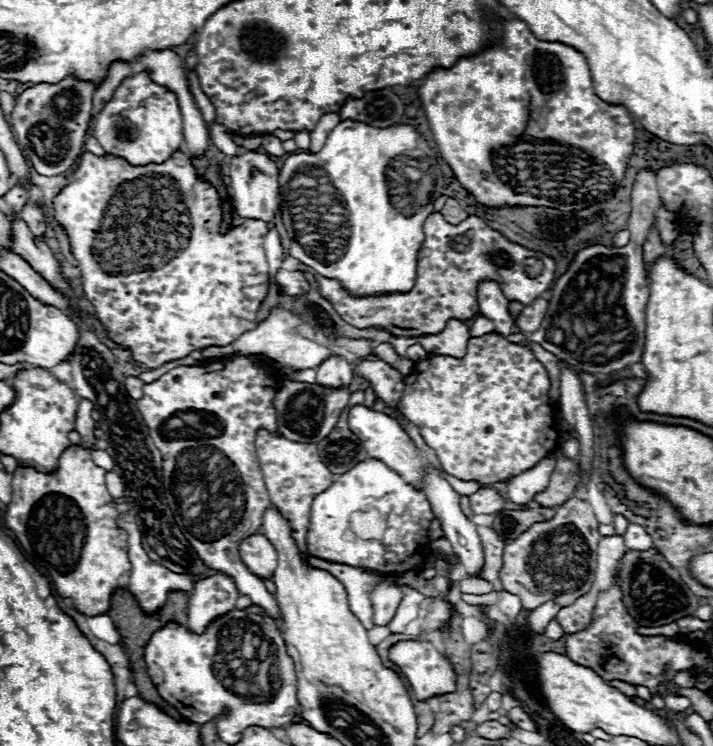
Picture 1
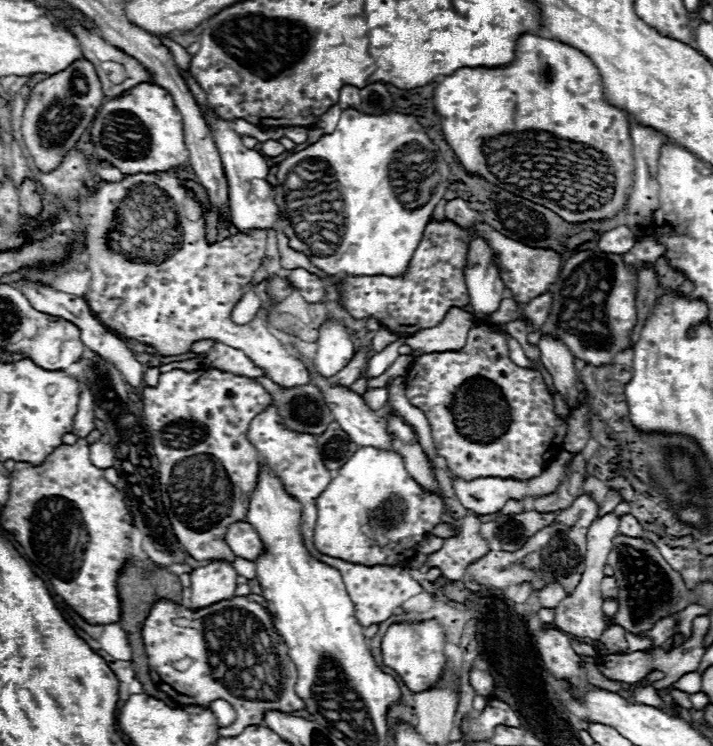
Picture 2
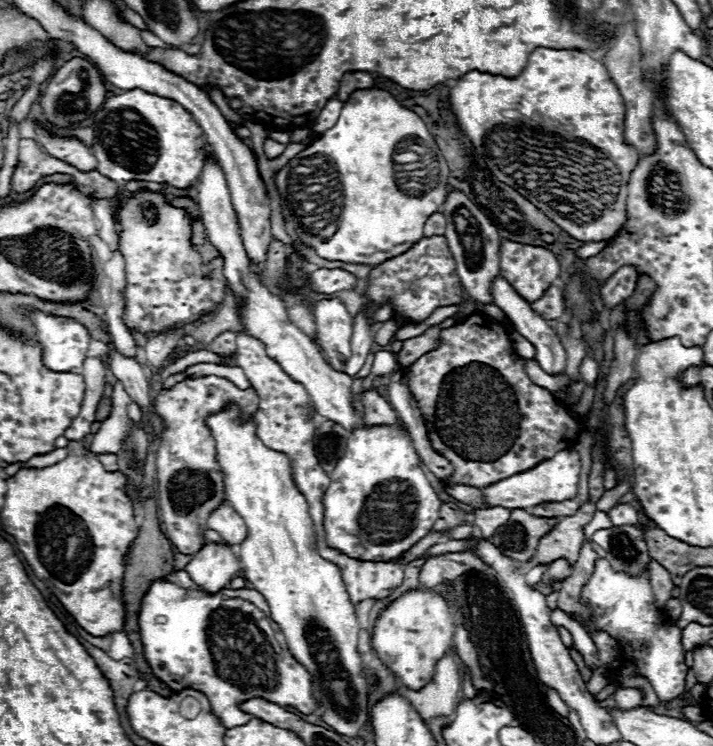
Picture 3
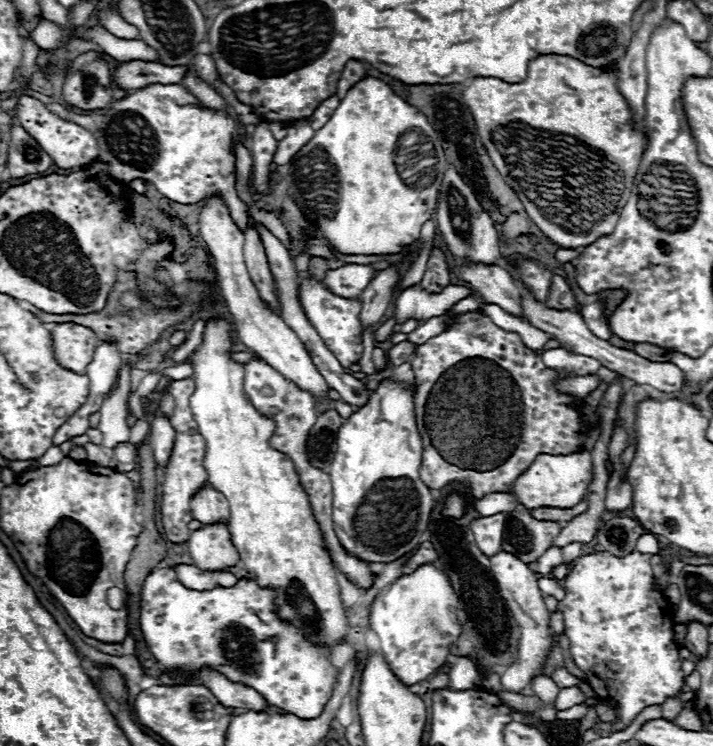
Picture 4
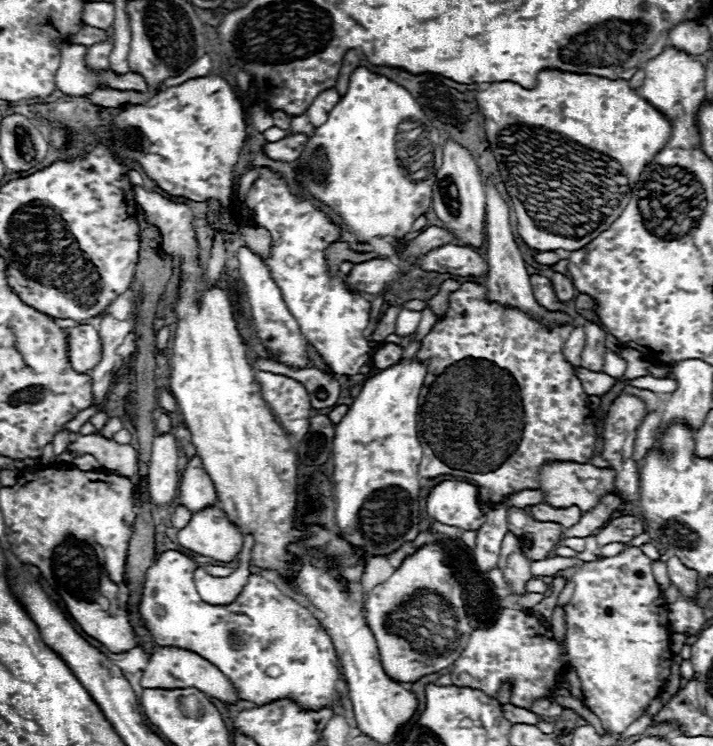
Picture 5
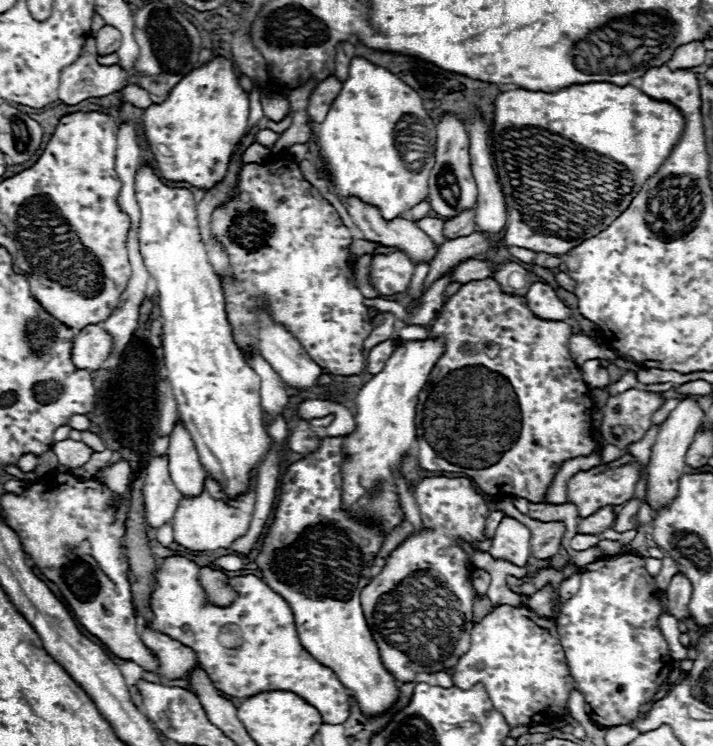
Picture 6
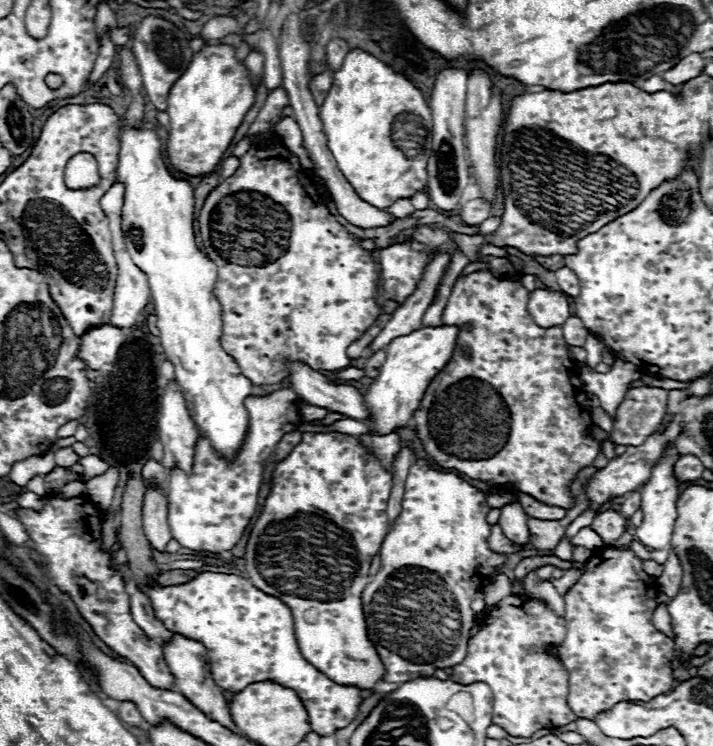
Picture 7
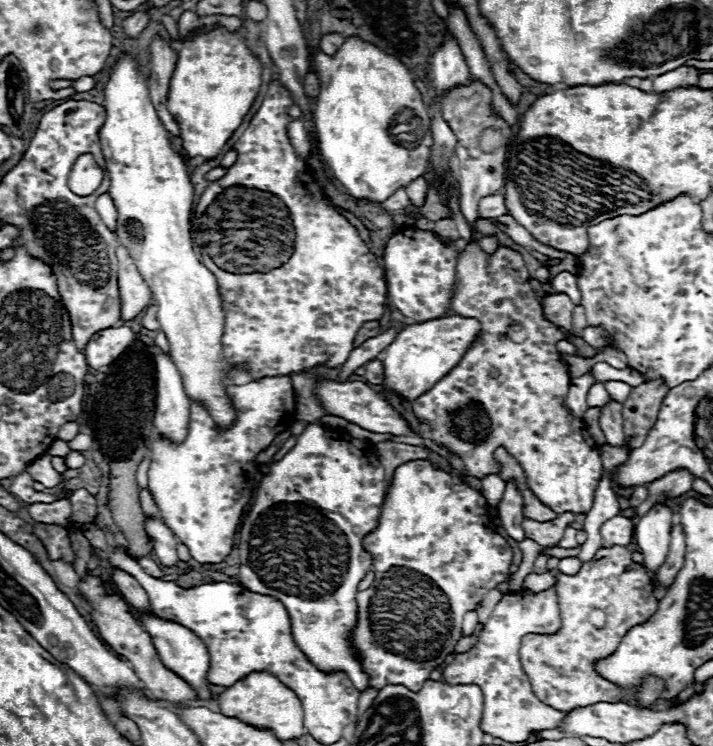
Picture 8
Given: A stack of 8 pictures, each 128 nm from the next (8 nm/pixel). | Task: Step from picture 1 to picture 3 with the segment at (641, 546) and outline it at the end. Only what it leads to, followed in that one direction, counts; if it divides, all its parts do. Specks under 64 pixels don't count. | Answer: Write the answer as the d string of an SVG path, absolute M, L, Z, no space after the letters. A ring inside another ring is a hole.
M624 502L624 504L616 504L610 512L608 512L610 520L614 526L622 526L622 524L638 524L638 512L632 504Z

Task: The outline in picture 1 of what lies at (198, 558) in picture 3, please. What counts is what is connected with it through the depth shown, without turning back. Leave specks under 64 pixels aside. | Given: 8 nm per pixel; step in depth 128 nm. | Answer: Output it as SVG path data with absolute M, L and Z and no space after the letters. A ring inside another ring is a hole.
M214 572L208 578L194 582L194 592L188 600L188 626L202 632L216 616L234 608L240 596L234 580L224 572Z

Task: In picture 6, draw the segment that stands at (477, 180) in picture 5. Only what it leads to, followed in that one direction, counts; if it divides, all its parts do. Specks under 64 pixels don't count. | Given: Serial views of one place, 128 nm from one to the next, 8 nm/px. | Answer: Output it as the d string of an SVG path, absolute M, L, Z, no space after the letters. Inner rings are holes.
M442 114L440 122L436 124L436 162L428 178L428 202L432 210L444 218L452 218L466 208L476 206L476 182L470 168L470 140L466 126L460 116L456 114Z

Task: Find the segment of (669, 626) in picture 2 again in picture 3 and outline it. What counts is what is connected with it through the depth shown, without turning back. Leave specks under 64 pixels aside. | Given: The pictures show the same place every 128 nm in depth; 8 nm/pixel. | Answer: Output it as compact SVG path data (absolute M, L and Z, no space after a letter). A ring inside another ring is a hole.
M652 560L650 562L650 584L652 584L652 590L656 592L656 602L658 602L658 608L664 608L666 600L670 600L670 590L674 588L668 572L656 562ZM618 688L614 692L614 700L616 700L616 708L632 710L642 704L642 694L636 688Z

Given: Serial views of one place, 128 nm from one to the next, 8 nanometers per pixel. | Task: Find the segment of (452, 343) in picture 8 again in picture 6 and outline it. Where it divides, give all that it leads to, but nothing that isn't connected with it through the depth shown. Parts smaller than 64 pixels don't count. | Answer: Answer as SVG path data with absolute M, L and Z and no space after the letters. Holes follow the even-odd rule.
M444 338L398 342L384 370L378 372L370 382L366 382L356 396L356 432L344 438L344 450L350 454L350 458L342 464L342 502L358 516L374 516L376 520L380 520L384 532L390 532L404 520L390 470L400 470L402 454L410 450L410 444L416 436L414 418L418 394L422 392L430 370L436 366L442 354ZM378 478L386 480L386 484L380 494L372 496L370 490L374 486L374 480Z

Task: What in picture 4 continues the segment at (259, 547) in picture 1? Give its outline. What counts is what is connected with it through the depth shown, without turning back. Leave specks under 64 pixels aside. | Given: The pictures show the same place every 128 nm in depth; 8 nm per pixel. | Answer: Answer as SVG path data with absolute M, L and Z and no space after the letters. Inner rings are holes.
M208 482L200 488L200 492L196 492L190 500L190 510L192 516L196 520L200 520L202 524L210 524L210 522L218 522L218 520L226 520L228 518L228 502L226 498L216 492Z

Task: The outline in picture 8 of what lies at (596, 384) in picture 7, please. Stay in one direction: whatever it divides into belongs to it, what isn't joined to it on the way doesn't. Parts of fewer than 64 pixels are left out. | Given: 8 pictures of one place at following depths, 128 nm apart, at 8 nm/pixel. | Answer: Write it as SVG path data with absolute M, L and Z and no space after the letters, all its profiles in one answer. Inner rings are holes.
M610 402L608 406L602 408L602 416L600 416L600 428L606 436L606 442L610 446L624 446L626 448L626 438L624 438L624 420L622 420L622 404L618 402Z

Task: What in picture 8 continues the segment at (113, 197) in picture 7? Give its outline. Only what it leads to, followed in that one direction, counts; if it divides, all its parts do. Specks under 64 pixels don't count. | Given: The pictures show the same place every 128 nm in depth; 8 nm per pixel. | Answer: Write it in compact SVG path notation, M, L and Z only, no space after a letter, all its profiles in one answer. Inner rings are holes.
M102 194L102 196L96 200L96 212L100 214L100 218L102 218L104 224L116 224L118 212L116 212L116 206L114 206L110 194ZM118 248L118 290L122 298L122 320L132 320L150 304L151 292L126 248Z

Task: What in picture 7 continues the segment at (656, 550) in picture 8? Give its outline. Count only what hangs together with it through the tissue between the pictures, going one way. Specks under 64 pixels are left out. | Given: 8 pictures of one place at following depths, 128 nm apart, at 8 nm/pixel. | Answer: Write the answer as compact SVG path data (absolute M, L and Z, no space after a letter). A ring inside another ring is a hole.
M664 450L666 456L658 462L658 466L652 468L652 476L650 480L640 488L642 494L642 512L644 512L644 520L638 528L634 528L634 536L648 548L652 550L664 550L670 546L670 538L672 538L672 526L676 520L676 500L678 500L678 484L672 472L674 462L678 460L676 450ZM664 604L658 605L653 613L653 624L657 630L663 632L668 637L673 638L674 633L670 625L670 615Z

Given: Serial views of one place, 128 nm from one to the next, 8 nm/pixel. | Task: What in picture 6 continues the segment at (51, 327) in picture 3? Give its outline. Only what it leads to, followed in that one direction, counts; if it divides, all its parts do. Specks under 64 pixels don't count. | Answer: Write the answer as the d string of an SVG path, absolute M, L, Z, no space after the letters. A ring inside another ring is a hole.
M96 324L80 330L72 346L72 362L76 368L98 370L112 354L112 336Z

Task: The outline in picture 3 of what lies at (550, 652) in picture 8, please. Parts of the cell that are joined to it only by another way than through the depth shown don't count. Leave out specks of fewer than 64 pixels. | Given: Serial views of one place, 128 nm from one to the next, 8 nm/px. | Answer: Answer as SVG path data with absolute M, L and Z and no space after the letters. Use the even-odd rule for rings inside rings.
M600 558L600 560L596 560L594 572L590 574L588 582L584 584L584 588L580 592L580 600L590 606L592 618L590 620L584 620L582 616L572 616L572 618L578 620L588 630L588 634L602 630L610 638L630 644L632 646L632 664L636 666L636 674L650 682L650 686L656 692L660 702L666 702L666 700L682 696L682 692L686 690L686 682L684 680L686 680L686 670L688 670L688 666L684 664L684 648L682 648L682 642L680 642L680 632L682 630L678 626L674 626L666 618L666 614L662 610L656 608L654 592L652 592L652 586L648 582L648 574L646 572L642 572L638 576L626 574L626 572L616 572L616 570L612 570L608 560Z

